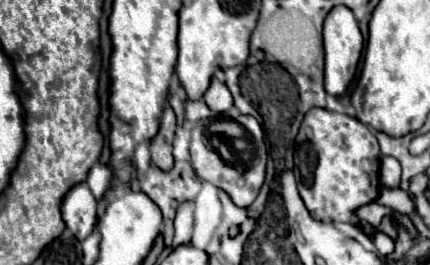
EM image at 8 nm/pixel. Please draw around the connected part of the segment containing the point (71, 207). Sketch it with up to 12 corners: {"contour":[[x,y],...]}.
{"contour":[[86,182],[62,202],[62,218],[78,240],[92,234],[96,198]]}

